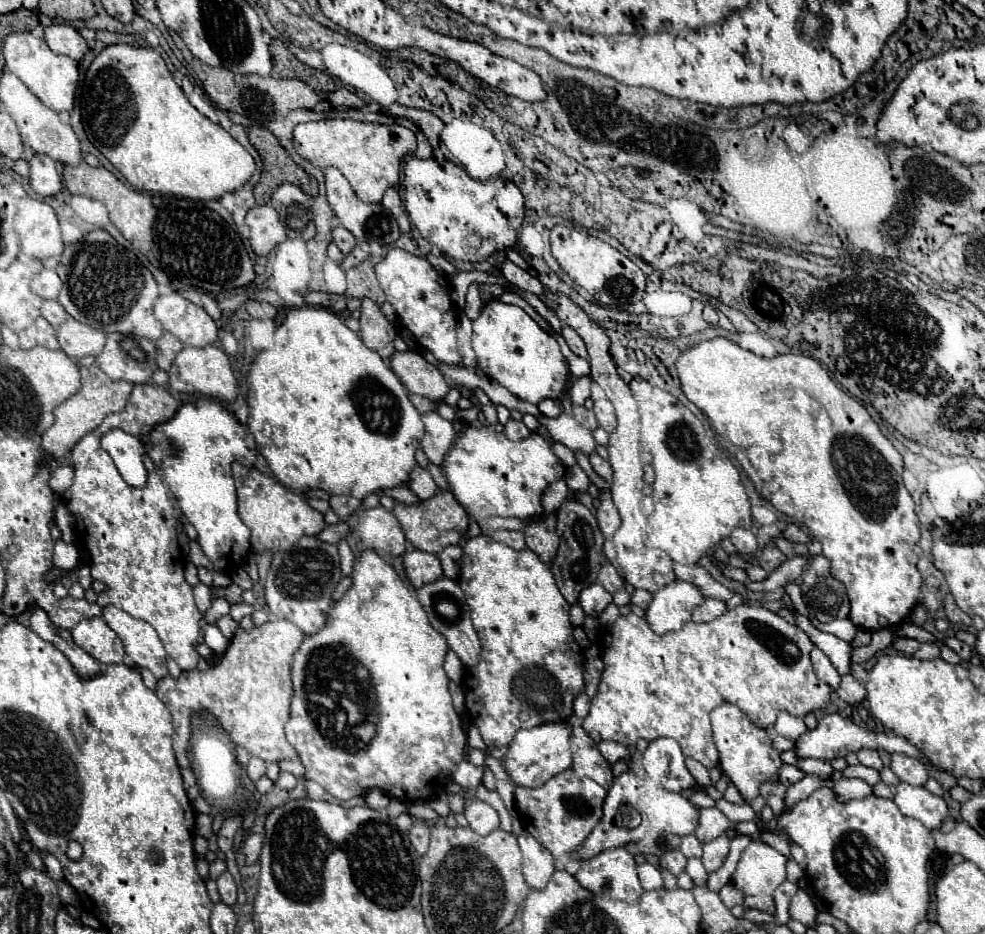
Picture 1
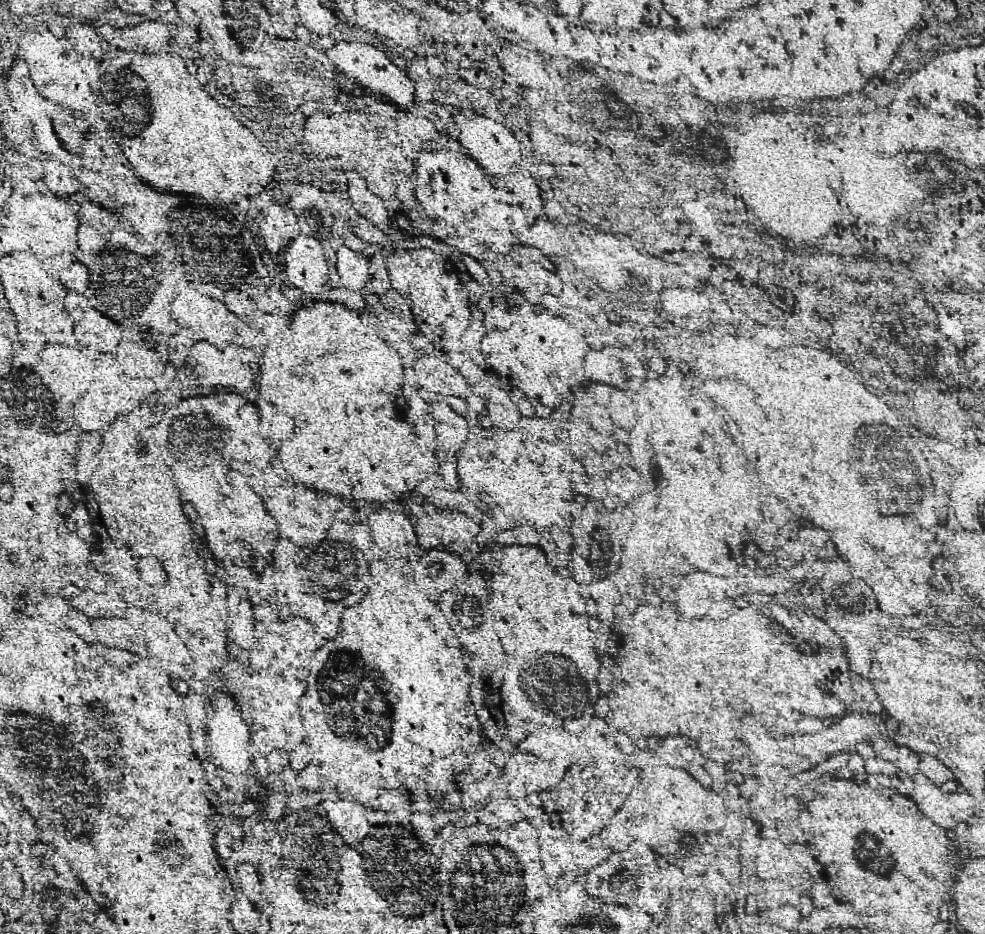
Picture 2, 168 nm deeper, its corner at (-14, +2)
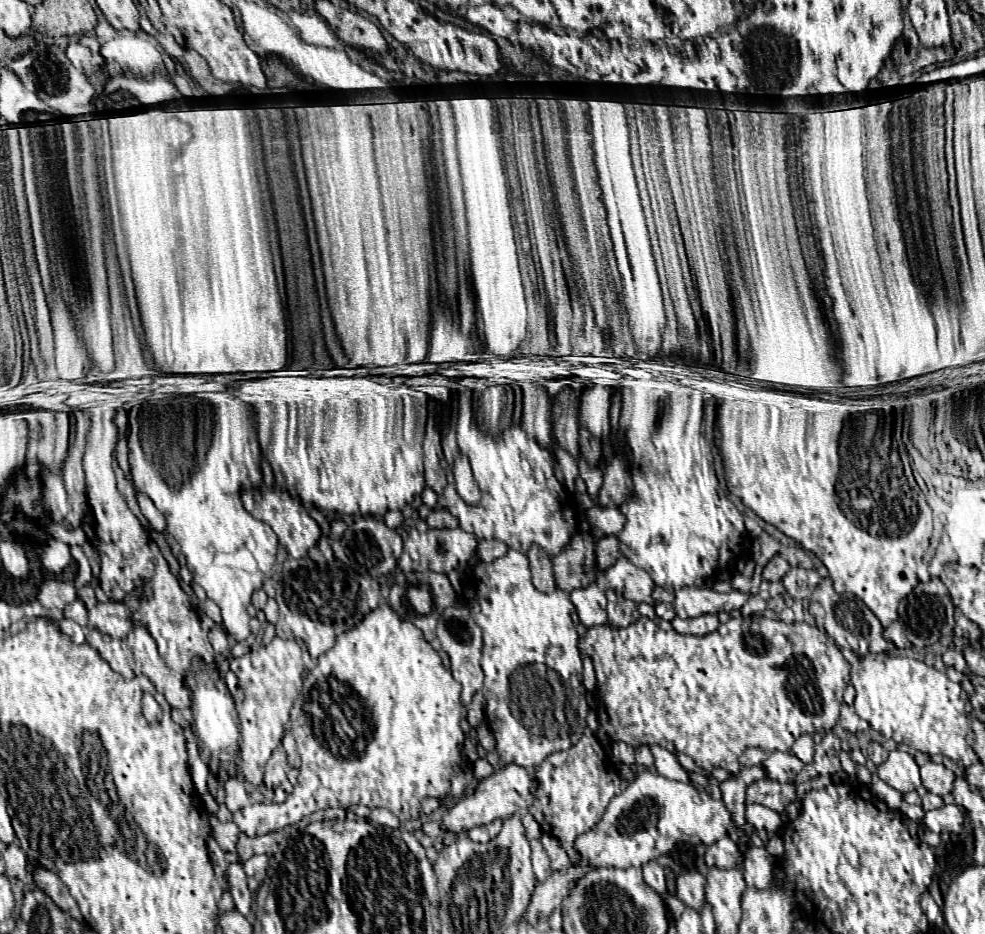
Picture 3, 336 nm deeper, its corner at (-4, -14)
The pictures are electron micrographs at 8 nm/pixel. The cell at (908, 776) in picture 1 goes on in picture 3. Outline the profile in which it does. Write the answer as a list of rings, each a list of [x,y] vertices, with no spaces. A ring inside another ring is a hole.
[[[926,762],[920,766],[920,776],[922,776],[922,786],[938,796],[946,796],[952,792],[952,782],[954,782],[954,772],[944,768],[942,764]]]

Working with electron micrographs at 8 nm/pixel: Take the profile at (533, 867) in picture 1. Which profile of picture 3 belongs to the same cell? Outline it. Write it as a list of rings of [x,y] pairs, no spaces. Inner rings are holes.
[[[530,840],[532,846],[532,866],[534,866],[534,874],[538,882],[546,882],[546,878],[552,874],[550,870],[550,858],[546,854],[546,850],[542,848],[540,840]]]

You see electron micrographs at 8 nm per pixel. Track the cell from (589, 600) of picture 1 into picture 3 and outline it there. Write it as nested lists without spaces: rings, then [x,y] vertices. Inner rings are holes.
[[[592,584],[590,588],[574,590],[570,594],[570,600],[576,606],[580,622],[586,628],[608,624],[608,618],[606,618],[606,596],[596,584]]]

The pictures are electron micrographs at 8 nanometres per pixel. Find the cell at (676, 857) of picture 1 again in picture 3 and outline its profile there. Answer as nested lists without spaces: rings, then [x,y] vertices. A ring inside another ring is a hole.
[[[698,870],[686,872],[676,880],[676,896],[686,906],[700,910],[704,904],[704,886],[706,886],[706,878]]]

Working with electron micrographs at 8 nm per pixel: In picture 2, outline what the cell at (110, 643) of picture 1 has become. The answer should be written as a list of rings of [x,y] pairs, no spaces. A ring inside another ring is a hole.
[[[98,618],[92,624],[94,640],[98,644],[128,650],[140,656],[146,656],[146,644],[138,630],[134,630],[126,618]]]

